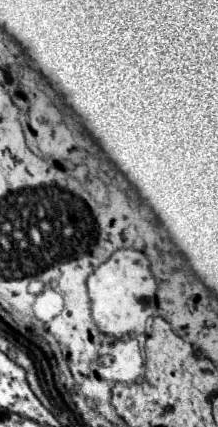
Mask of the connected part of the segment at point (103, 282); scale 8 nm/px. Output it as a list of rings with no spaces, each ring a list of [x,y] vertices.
[[[117,250],[105,264],[101,264],[87,280],[91,296],[91,312],[99,332],[125,338],[143,334],[147,320],[155,314],[157,282],[149,270],[149,260],[137,250]]]

